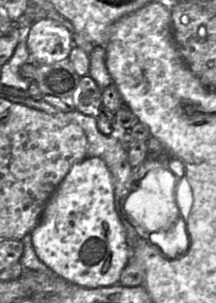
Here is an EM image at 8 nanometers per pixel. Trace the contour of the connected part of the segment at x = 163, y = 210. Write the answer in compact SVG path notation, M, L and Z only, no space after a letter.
M169 168L152 169L139 179L121 206L121 211L135 230L135 226L141 226L149 232L167 229L178 219L179 210L175 201L178 179Z

